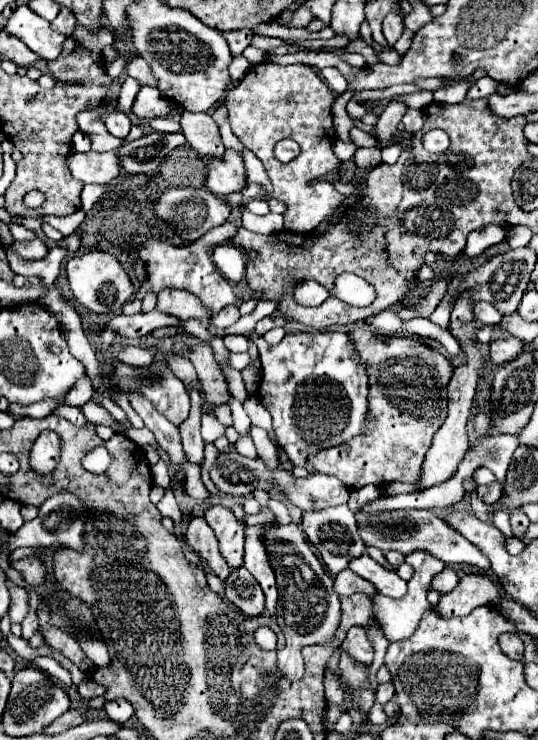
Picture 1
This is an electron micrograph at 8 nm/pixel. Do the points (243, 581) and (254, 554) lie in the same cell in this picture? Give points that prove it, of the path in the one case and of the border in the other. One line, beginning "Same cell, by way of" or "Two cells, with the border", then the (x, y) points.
Two cells, with the border (243, 566), (254, 576), (254, 579), (258, 581), (260, 587), (262, 588), (262, 591), (264, 592), (264, 613)

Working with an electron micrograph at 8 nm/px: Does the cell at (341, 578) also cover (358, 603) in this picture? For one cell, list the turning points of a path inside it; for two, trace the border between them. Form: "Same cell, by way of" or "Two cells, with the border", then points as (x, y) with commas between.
Two cells, with the border (341, 596), (350, 596), (354, 593), (364, 592), (368, 595), (375, 597)

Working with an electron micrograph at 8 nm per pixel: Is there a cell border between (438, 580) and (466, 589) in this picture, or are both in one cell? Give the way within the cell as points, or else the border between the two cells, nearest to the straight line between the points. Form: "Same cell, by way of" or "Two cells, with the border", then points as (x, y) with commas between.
Two cells, with the border (441, 596), (446, 596), (448, 593), (450, 593), (450, 591), (453, 591), (456, 588), (456, 585), (458, 585), (458, 583), (460, 582), (461, 578)

